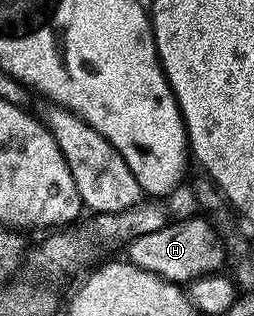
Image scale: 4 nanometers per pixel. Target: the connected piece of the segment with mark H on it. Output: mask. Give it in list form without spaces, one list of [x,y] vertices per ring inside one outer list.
[[[184,218],[181,222],[169,221],[168,225],[158,228],[158,232],[139,234],[127,243],[127,261],[133,262],[146,272],[154,272],[167,282],[186,284],[193,278],[204,274],[214,274],[221,269],[226,250],[223,245],[216,246],[218,230],[204,218]]]

